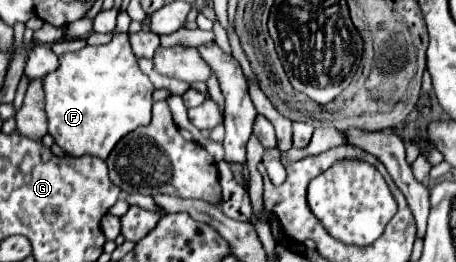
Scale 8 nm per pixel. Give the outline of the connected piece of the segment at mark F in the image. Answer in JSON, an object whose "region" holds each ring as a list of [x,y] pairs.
{"region":[[[117,34],[109,44],[103,46],[85,46],[77,52],[67,52],[59,56],[59,68],[43,76],[45,90],[45,114],[49,122],[49,134],[55,144],[61,146],[69,156],[99,156],[107,158],[113,146],[137,126],[149,124],[151,106],[153,106],[153,84],[139,70],[137,60],[129,48],[127,34]]]}

